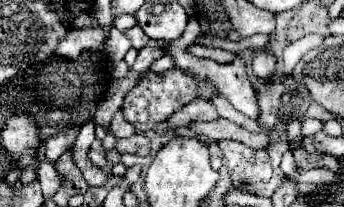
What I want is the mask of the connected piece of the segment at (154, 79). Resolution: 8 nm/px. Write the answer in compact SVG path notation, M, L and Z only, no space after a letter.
M161 72L161 74L147 74L143 76L143 80L131 88L131 92L125 96L123 102L123 114L125 120L131 122L139 132L145 130L153 130L157 124L165 122L173 112L181 110L185 104L189 104L193 98L213 98L217 94L217 90L203 80L193 78L187 72Z

